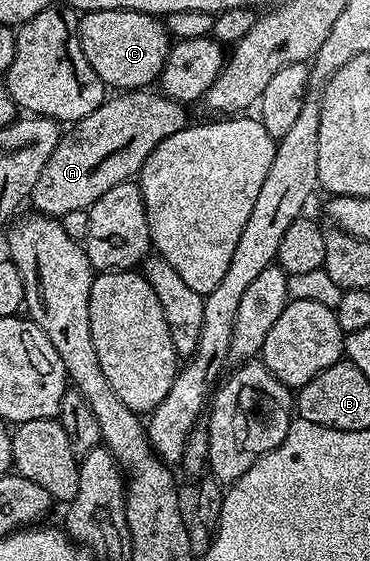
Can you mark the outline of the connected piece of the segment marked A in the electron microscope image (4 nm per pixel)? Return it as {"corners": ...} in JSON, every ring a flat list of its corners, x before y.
{"corners":[[123,90,104,99,93,114,74,121,72,132,64,131,57,150,41,169,41,178,29,197,36,213,62,218,69,210,90,209,101,194,126,180,134,181,153,150,169,134,188,127,186,103,164,96,159,90]]}

